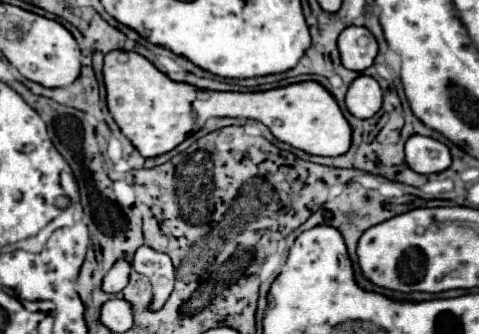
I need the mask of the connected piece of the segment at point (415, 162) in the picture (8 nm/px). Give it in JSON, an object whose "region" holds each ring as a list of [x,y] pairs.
{"region":[[[417,134],[405,142],[405,158],[409,168],[419,174],[437,174],[451,166],[451,154],[445,144]]]}

